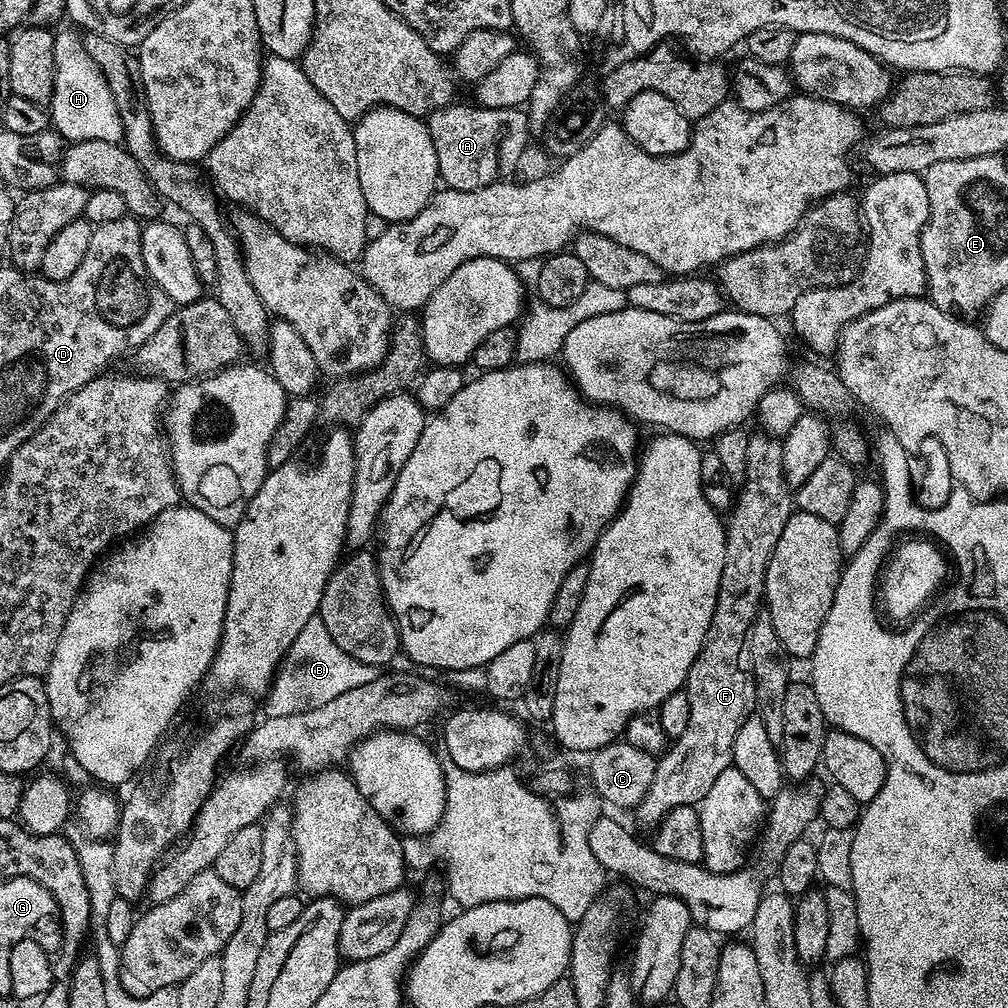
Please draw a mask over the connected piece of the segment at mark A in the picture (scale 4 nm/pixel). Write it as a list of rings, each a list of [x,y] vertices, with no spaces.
[[[453,102],[446,108],[435,108],[426,118],[430,130],[430,142],[434,142],[434,154],[438,154],[440,180],[454,190],[478,190],[490,186],[501,178],[511,177],[512,171],[520,164],[524,151],[528,148],[528,113],[519,108],[481,108],[471,103]]]

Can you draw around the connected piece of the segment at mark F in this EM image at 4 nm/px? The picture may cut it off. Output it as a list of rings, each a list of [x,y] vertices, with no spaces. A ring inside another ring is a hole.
[[[759,435],[748,437],[744,482],[739,485],[738,495],[726,520],[726,558],[714,618],[702,650],[698,658],[694,658],[694,666],[690,666],[686,685],[690,698],[690,723],[657,759],[654,782],[650,782],[650,790],[646,790],[642,802],[634,809],[634,815],[649,826],[659,824],[666,813],[678,806],[701,803],[717,781],[718,774],[733,767],[734,738],[742,722],[754,715],[748,709],[748,688],[754,672],[744,657],[744,647],[748,644],[748,631],[756,615],[762,612],[770,554],[774,554],[774,546],[778,546],[778,538],[782,538],[782,530],[794,511],[794,496],[782,466],[784,445],[775,436]]]

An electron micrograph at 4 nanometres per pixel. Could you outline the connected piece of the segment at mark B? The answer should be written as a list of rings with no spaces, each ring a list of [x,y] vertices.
[[[317,614],[310,618],[310,622],[306,622],[306,626],[302,626],[298,638],[294,638],[294,642],[288,647],[288,653],[280,661],[272,686],[263,701],[265,713],[268,716],[285,716],[304,712],[308,708],[326,706],[326,702],[338,698],[338,694],[346,694],[346,690],[354,690],[358,686],[366,686],[366,682],[374,682],[376,675],[376,666],[366,665],[357,658],[352,658],[330,638],[325,623]]]

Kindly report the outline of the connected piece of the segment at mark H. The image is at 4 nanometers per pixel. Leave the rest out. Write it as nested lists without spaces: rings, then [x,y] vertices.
[[[71,27],[54,35],[54,90],[50,101],[50,124],[65,141],[97,140],[121,143],[124,138],[122,118],[118,118],[118,106],[114,106],[114,94],[102,74],[102,70],[86,54],[81,33]]]

